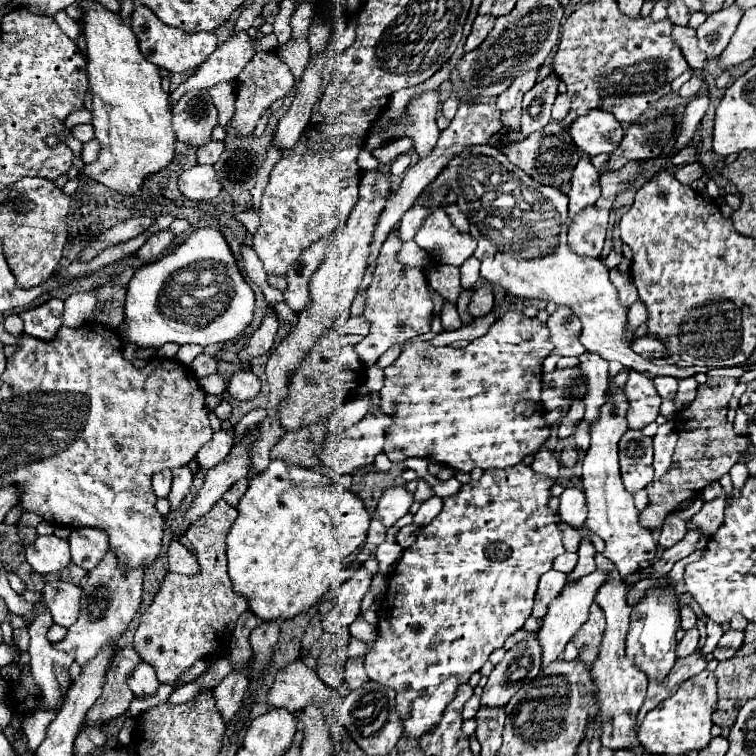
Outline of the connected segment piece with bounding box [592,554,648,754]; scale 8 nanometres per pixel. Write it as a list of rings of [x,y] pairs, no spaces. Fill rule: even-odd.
[[[596,554],[596,566],[600,570],[608,570],[608,582],[604,582],[596,594],[596,602],[598,606],[604,610],[606,614],[606,632],[602,638],[602,646],[600,646],[600,654],[596,658],[596,662],[592,664],[592,678],[594,684],[598,686],[598,710],[600,710],[600,718],[602,718],[602,746],[610,748],[610,750],[630,750],[630,752],[644,752],[640,748],[640,742],[636,738],[636,716],[644,704],[646,698],[646,686],[648,686],[648,678],[642,670],[638,670],[638,666],[634,666],[624,652],[624,640],[628,634],[628,618],[632,608],[626,604],[626,594],[628,588],[626,584],[618,578],[618,570],[616,566],[602,554]]]

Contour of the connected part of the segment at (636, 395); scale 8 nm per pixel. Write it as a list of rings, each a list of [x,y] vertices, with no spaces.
[[[630,370],[628,382],[626,382],[626,396],[630,402],[628,424],[632,430],[640,430],[656,420],[662,398],[658,396],[652,378]]]

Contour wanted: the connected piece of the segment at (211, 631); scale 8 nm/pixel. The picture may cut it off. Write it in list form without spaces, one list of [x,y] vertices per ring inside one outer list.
[[[218,500],[208,514],[198,518],[198,522],[188,528],[186,538],[196,550],[200,572],[196,576],[168,572],[158,594],[154,596],[154,602],[140,616],[134,646],[142,660],[154,668],[160,682],[174,684],[198,658],[216,660],[226,654],[236,620],[248,610],[246,598],[232,590],[226,566],[226,536],[236,516],[236,508]]]

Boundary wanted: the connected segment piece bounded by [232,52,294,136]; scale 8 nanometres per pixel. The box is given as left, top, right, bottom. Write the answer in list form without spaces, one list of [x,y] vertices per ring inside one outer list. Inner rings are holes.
[[[256,52],[254,58],[244,66],[240,76],[236,78],[236,112],[232,116],[232,126],[238,134],[248,136],[254,132],[262,112],[278,98],[288,96],[294,88],[294,78],[290,68],[278,58],[276,52]]]

